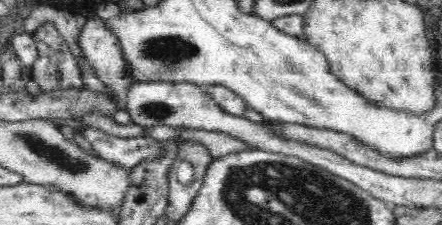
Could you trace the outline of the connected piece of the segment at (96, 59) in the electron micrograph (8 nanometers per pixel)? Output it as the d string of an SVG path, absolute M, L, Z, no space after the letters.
M88 17L80 27L74 42L80 48L81 55L96 69L97 77L105 85L113 88L118 99L122 101L126 87L134 81L122 79L122 56L118 53L118 44L114 43L114 36L106 32L98 18Z

